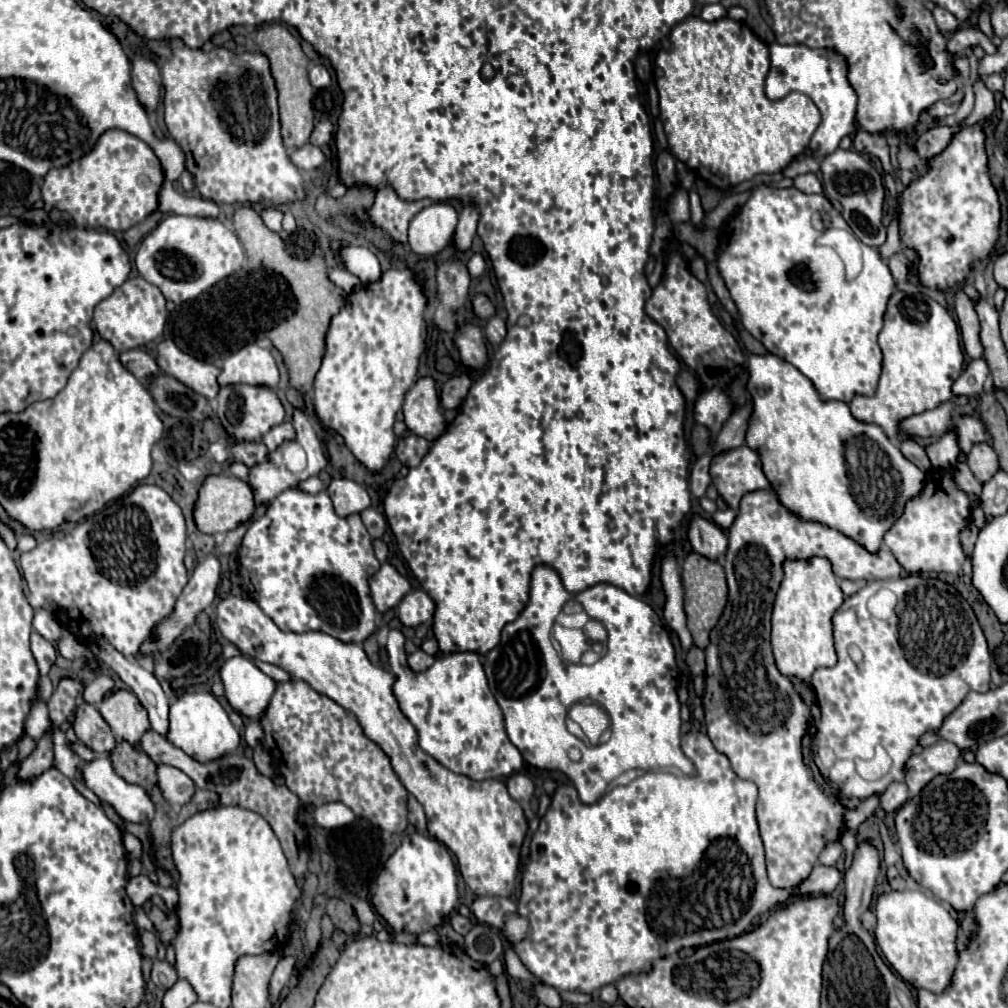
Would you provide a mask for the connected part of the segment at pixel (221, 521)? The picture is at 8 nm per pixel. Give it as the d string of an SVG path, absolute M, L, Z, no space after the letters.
M217 474L217 476L209 476L199 490L199 500L195 506L195 522L197 522L197 528L205 534L225 534L249 522L255 510L257 510L255 496L251 492L251 486L245 480L239 480L227 474Z

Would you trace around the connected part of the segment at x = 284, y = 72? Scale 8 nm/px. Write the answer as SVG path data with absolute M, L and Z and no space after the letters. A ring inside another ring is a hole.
M267 24L257 30L255 44L271 62L271 74L275 76L275 86L279 92L279 118L281 118L281 136L287 148L299 148L307 144L313 132L313 110L311 98L313 88L307 78L307 56L301 50L299 40L283 24Z

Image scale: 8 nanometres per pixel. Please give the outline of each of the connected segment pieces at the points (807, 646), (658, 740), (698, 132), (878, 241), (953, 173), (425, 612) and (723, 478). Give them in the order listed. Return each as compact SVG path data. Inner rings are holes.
M825 558L809 560L787 560L783 564L785 576L775 596L773 608L773 630L771 646L779 672L787 678L799 678L803 682L811 680L817 668L829 668L837 664L837 654L833 646L833 626L831 616L843 604L843 592Z
M535 566L531 576L531 592L529 602L525 610L503 628L501 642L481 658L489 688L499 702L503 716L505 716L505 732L511 740L511 744L521 752L525 762L529 762L535 768L541 770L559 770L567 774L567 778L575 784L581 802L593 804L599 800L607 786L619 778L623 772L641 768L641 770L653 770L653 768L667 768L675 766L683 774L693 776L695 766L681 750L681 718L679 718L679 700L677 700L677 664L675 664L675 650L668 634L668 630L659 616L653 612L649 604L645 604L641 598L631 596L623 592L621 588L613 584L595 584L579 594L569 594L559 574L551 566ZM575 598L583 610L589 614L589 618L599 620L607 630L607 652L601 660L597 660L591 666L585 664L569 664L563 662L553 650L551 644L551 628L555 624L557 614L565 606L567 600ZM581 700L599 702L609 718L611 718L611 738L605 744L599 746L581 746L581 742L571 736L565 728L565 718L569 706ZM571 748L581 750L581 760L573 762L567 754Z
M689 16L671 30L655 56L655 86L669 150L677 160L699 172L701 178L717 188L751 180L757 174L785 170L793 158L807 150L811 136L821 122L819 108L805 94L787 94L781 102L765 96L769 64L767 44L761 42L745 22L731 18L705 22L699 16Z
M837 148L831 156L821 160L821 178L823 178L823 192L835 198L843 206L843 218L855 232L855 236L873 248L879 248L885 242L885 228L881 226L883 216L883 182L879 172L859 154L853 150Z
M977 122L973 126L963 126L961 130L957 130L947 148L941 154L929 158L927 164L931 164L931 172L927 172L927 176L915 176L897 200L899 238L907 248L915 250L919 258L915 266L919 284L945 292L947 288L953 288L955 284L965 280L971 266L985 260L999 240L1001 202L987 168L983 124Z
M423 590L409 592L399 604L399 620L405 626L413 626L413 628L429 622L433 618L433 612L435 612L435 602Z
M745 444L719 452L711 458L711 480L717 486L721 498L733 510L739 508L739 500L743 494L771 488L761 470L759 454Z

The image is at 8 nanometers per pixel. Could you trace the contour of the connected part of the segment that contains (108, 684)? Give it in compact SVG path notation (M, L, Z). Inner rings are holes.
M97 676L93 682L89 682L87 686L85 686L85 690L83 690L83 700L85 702L89 702L89 704L93 704L93 706L97 706L99 702L101 702L101 698L105 698L111 690L115 688L115 684L113 684L113 680L109 678L109 676Z

